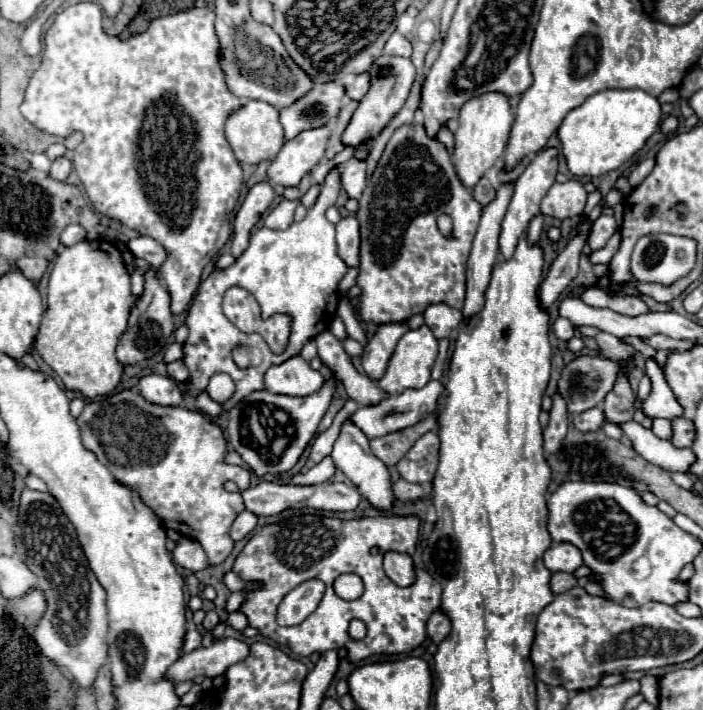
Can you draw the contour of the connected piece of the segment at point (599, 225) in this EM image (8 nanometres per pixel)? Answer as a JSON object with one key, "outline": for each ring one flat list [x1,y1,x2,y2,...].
{"outline":[[601,214,595,222,593,222,593,228,591,228,591,236,589,236,589,246,591,250,599,250,607,244,607,240,619,232,619,226,617,226,617,220,615,216,605,216]]}

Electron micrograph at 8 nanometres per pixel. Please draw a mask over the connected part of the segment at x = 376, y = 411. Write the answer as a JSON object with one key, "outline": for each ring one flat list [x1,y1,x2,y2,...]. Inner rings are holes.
{"outline":[[429,380,425,388,419,390,403,390,401,394,387,394,379,404,369,404,369,406,359,406,357,412,351,416,351,422,369,438,381,438,391,432,405,430,409,426,415,426,417,422,425,420,425,414,433,414,437,408,437,398,443,392,443,384,437,380]]}

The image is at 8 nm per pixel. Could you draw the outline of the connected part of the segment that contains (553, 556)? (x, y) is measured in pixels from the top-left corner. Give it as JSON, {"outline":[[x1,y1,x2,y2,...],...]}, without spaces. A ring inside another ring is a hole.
{"outline":[[559,542,545,552,543,562,551,572,575,572,583,564,583,556,577,546]]}

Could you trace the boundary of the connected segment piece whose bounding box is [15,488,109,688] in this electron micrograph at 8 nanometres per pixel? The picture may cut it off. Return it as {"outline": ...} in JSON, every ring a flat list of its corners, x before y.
{"outline":[[23,488,15,538,19,556,33,570,47,598,47,612,33,634,35,642,51,662,65,668,75,684,91,688,101,666,107,662,107,610,105,590,87,564,75,526,51,494]]}

